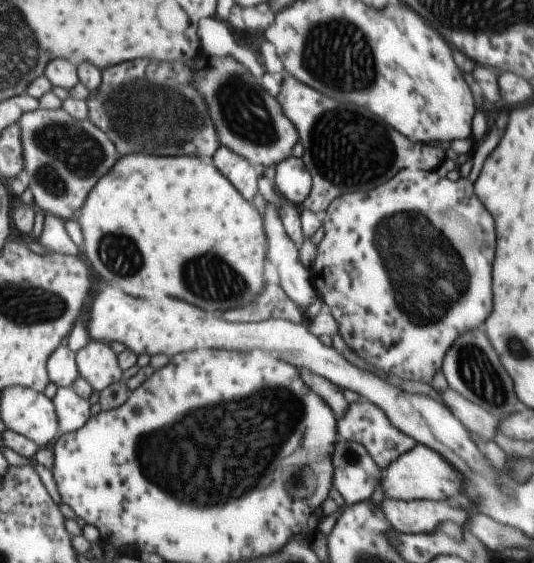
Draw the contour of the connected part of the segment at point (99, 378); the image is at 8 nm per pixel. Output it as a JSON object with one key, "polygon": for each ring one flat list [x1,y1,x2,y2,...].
{"polygon":[[90,340,77,354,81,376,85,377,95,393,119,383,123,378,119,354,107,342]]}

